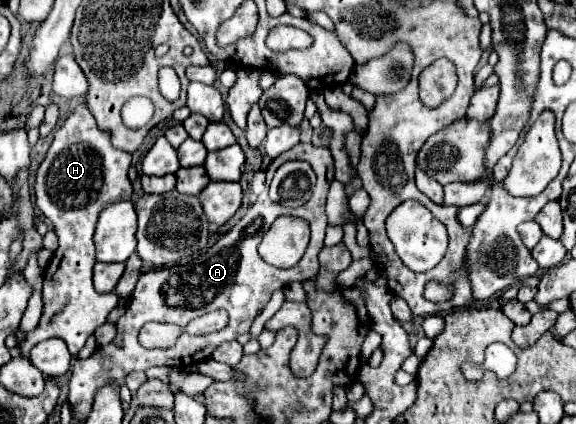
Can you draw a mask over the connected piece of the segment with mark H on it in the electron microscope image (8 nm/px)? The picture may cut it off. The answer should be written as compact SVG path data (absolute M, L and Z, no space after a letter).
M80 103L56 131L46 159L38 167L34 195L40 213L52 221L60 245L54 251L54 259L50 259L46 267L46 281L42 287L44 315L38 327L30 333L24 333L20 329L16 331L22 357L28 357L30 349L38 341L46 341L52 337L64 339L70 353L78 355L86 339L96 331L96 327L106 323L108 313L116 307L118 297L114 291L98 293L94 289L92 267L96 263L96 253L92 237L100 211L112 203L130 199L130 161L132 155L112 147L108 135L96 127L96 119L84 103Z

